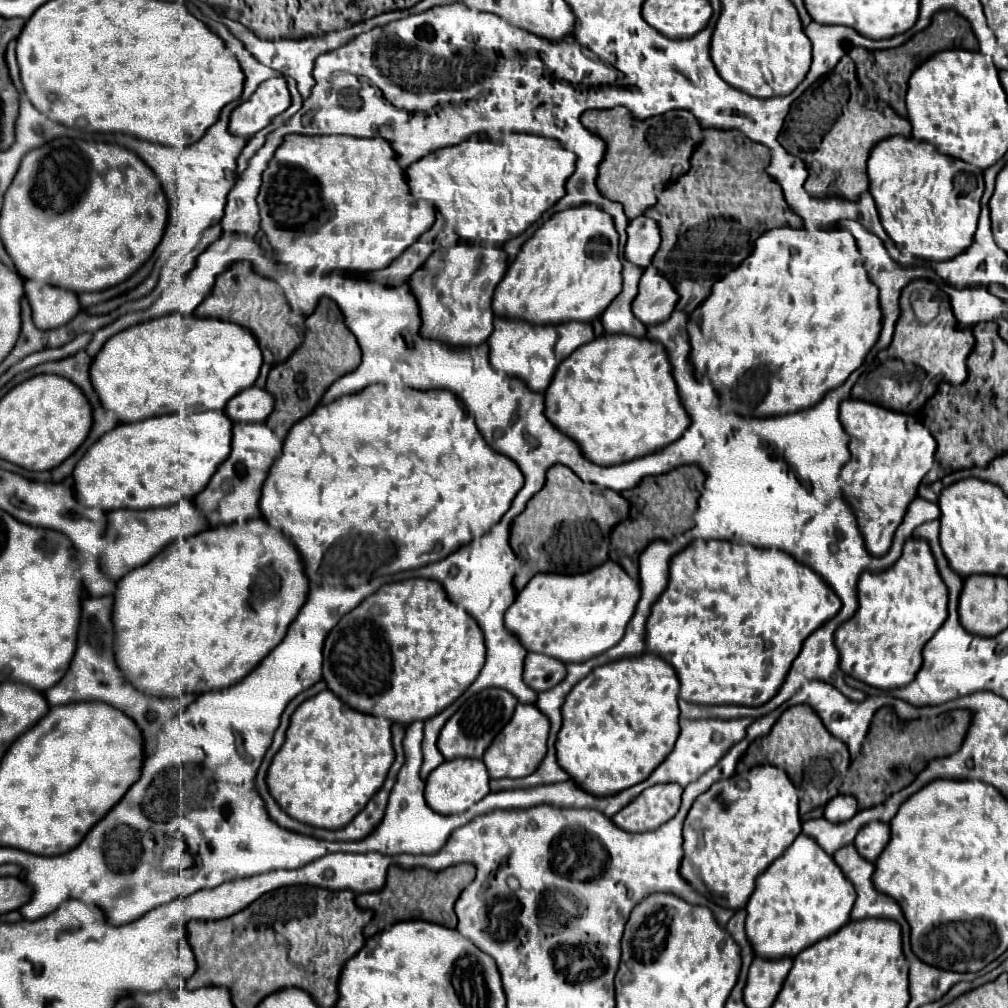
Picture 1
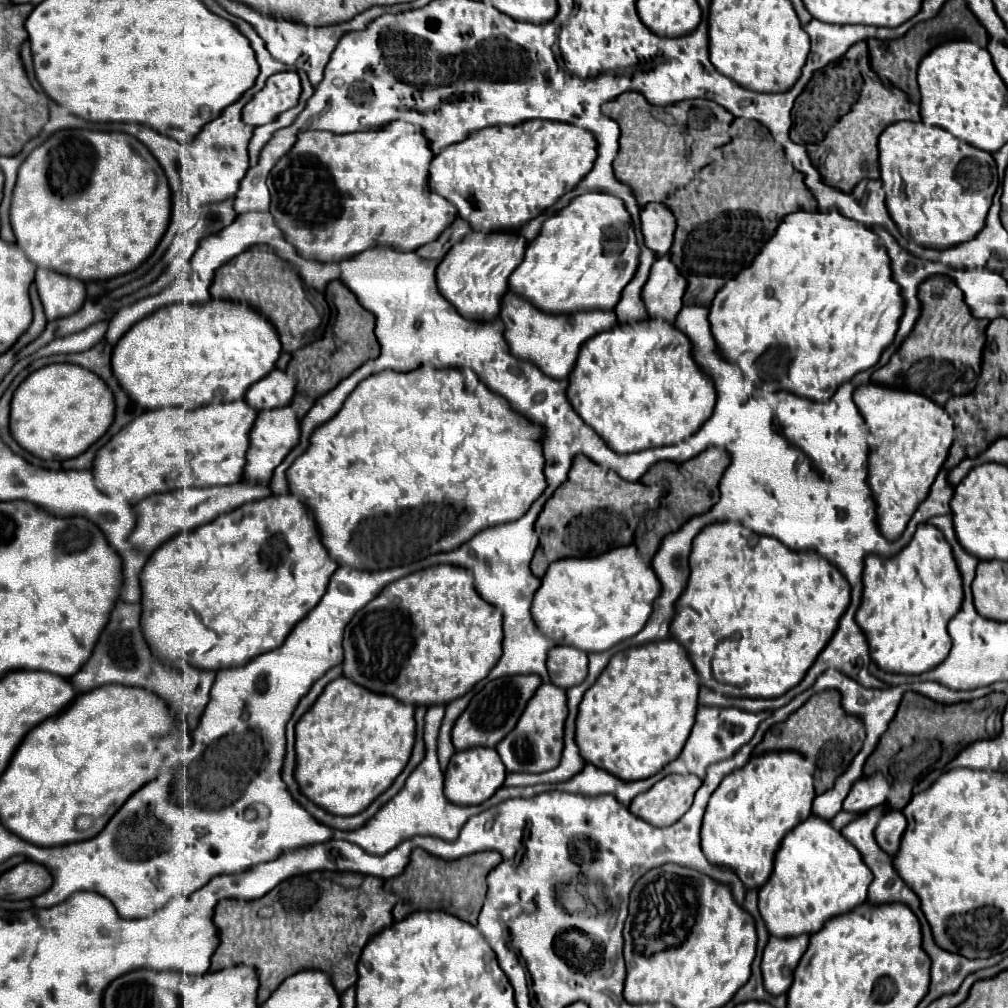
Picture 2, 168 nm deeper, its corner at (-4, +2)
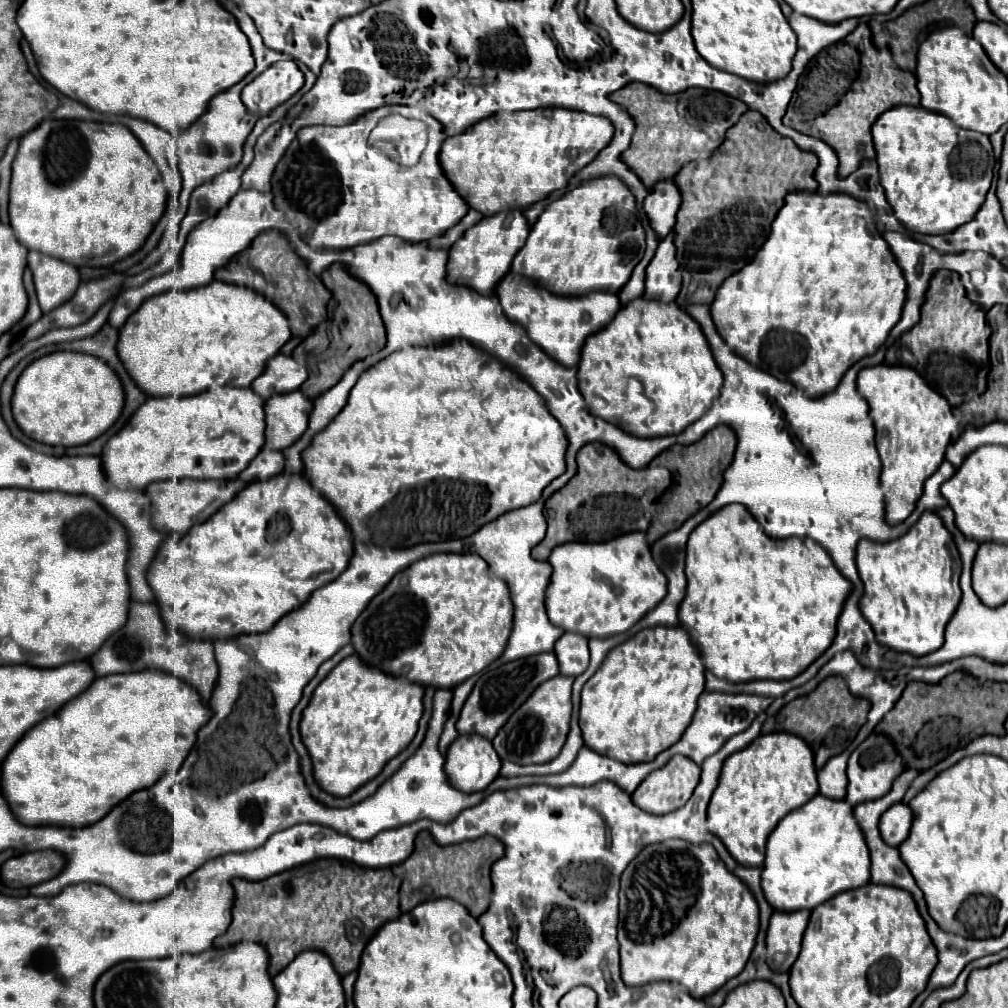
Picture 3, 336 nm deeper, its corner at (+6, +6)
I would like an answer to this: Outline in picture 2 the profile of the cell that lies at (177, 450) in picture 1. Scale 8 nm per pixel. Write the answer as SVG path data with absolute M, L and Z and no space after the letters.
M242 399L232 403L214 401L194 411L184 407L144 411L98 449L92 463L96 487L104 495L122 495L128 503L136 505L154 493L238 483L254 419L256 411Z

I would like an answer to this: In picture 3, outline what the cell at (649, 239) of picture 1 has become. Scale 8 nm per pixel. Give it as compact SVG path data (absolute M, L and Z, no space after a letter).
M664 179L658 181L650 195L644 201L644 211L648 213L654 231L658 233L658 237L666 237L674 225L676 225L676 211L680 209L680 191L674 183L674 179Z

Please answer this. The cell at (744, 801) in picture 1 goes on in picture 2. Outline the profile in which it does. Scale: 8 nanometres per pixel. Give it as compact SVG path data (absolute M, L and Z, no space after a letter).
M774 751L752 757L742 769L726 775L708 799L700 831L702 853L712 865L732 869L746 891L758 889L772 873L782 839L812 815L814 797L814 779L802 755Z

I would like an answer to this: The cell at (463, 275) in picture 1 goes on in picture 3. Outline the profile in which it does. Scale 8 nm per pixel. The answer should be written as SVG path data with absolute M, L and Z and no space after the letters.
M502 211L500 215L484 217L472 225L450 249L448 279L452 283L466 283L482 295L490 295L500 279L510 271L516 251L526 243L530 225L522 211Z

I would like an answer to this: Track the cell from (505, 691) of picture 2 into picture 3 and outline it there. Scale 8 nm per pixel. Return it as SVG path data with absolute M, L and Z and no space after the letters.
M554 651L550 653L542 653L542 655L530 655L524 659L516 659L510 663L504 663L492 671L486 671L474 685L470 697L464 703L464 709L460 713L460 719L456 723L458 733L466 735L466 733L478 733L484 735L486 739L494 739L496 733L500 731L500 727L510 719L510 715L534 693L534 689L556 677L560 673L558 665L556 665L556 655Z

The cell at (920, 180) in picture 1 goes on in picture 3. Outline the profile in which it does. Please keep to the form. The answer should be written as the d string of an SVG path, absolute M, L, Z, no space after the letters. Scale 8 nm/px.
M896 105L890 111L884 111L884 115L874 123L872 135L880 167L880 183L886 189L886 199L892 205L896 219L906 225L908 231L942 235L968 223L976 215L994 177L996 161L992 161L994 151L988 135L962 129L942 113L912 105Z

